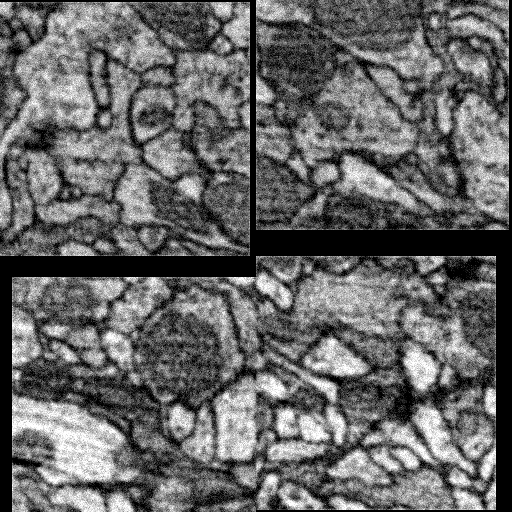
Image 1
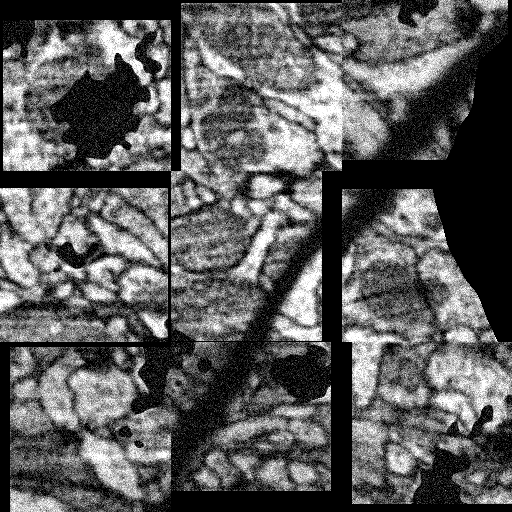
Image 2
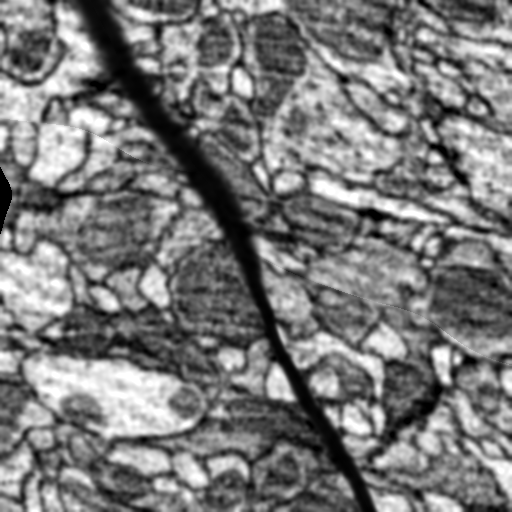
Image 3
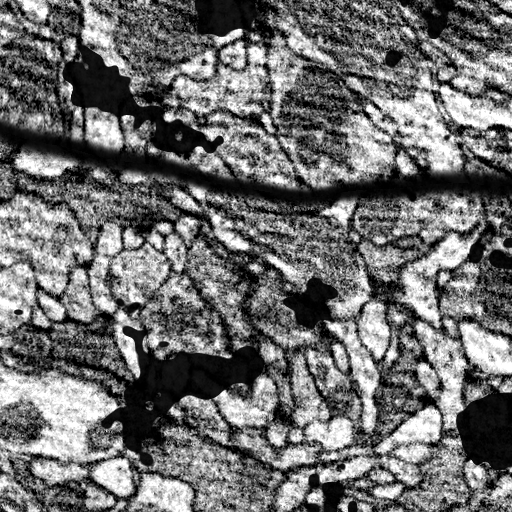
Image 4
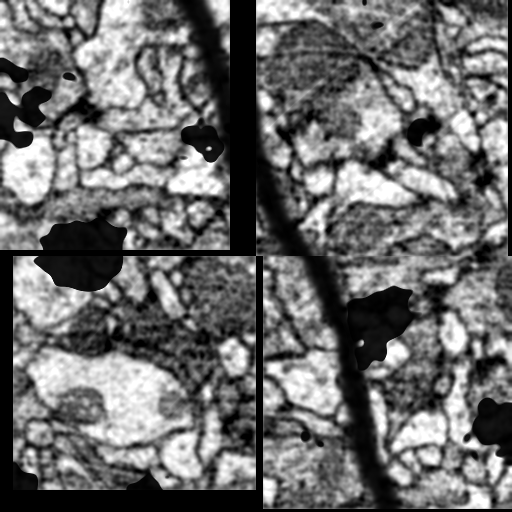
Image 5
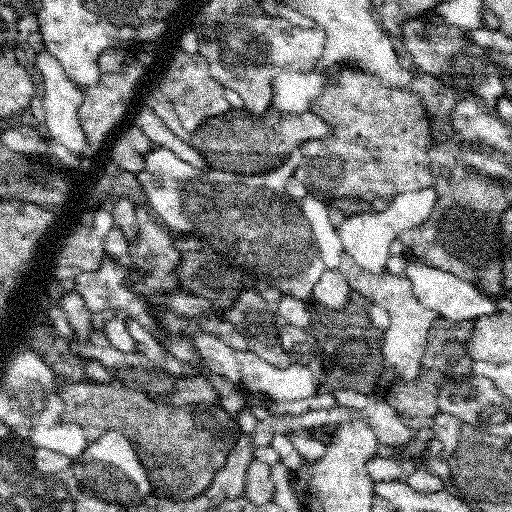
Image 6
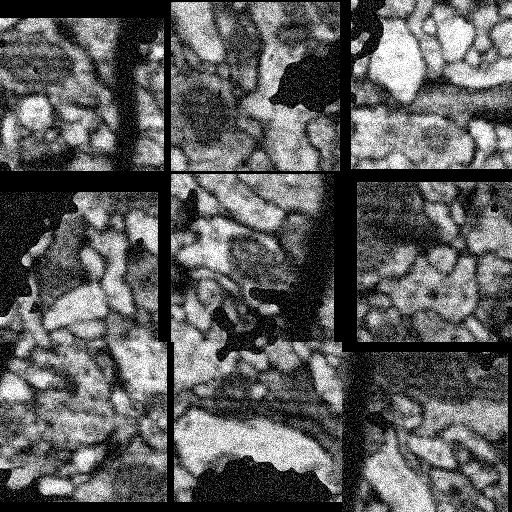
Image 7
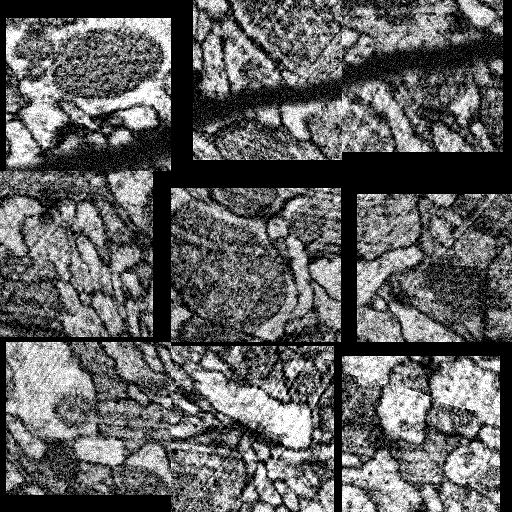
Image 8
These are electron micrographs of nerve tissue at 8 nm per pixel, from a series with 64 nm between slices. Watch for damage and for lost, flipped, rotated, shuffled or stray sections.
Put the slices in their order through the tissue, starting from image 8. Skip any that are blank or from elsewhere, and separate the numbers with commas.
8, 6, 2, 4, 7, 5, 1, 3

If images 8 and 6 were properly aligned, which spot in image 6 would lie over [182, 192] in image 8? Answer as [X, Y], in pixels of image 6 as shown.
[193, 175]

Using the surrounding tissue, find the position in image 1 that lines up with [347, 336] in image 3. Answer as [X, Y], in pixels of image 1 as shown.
[293, 350]

